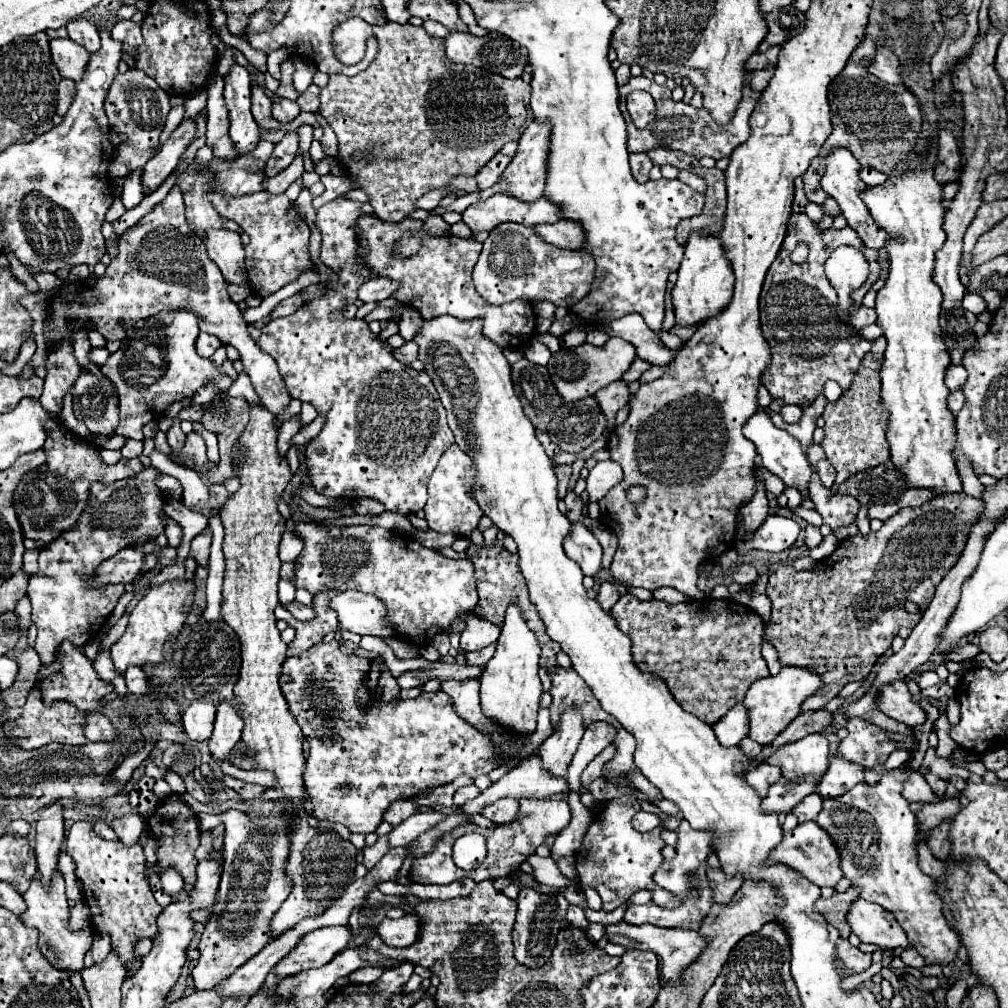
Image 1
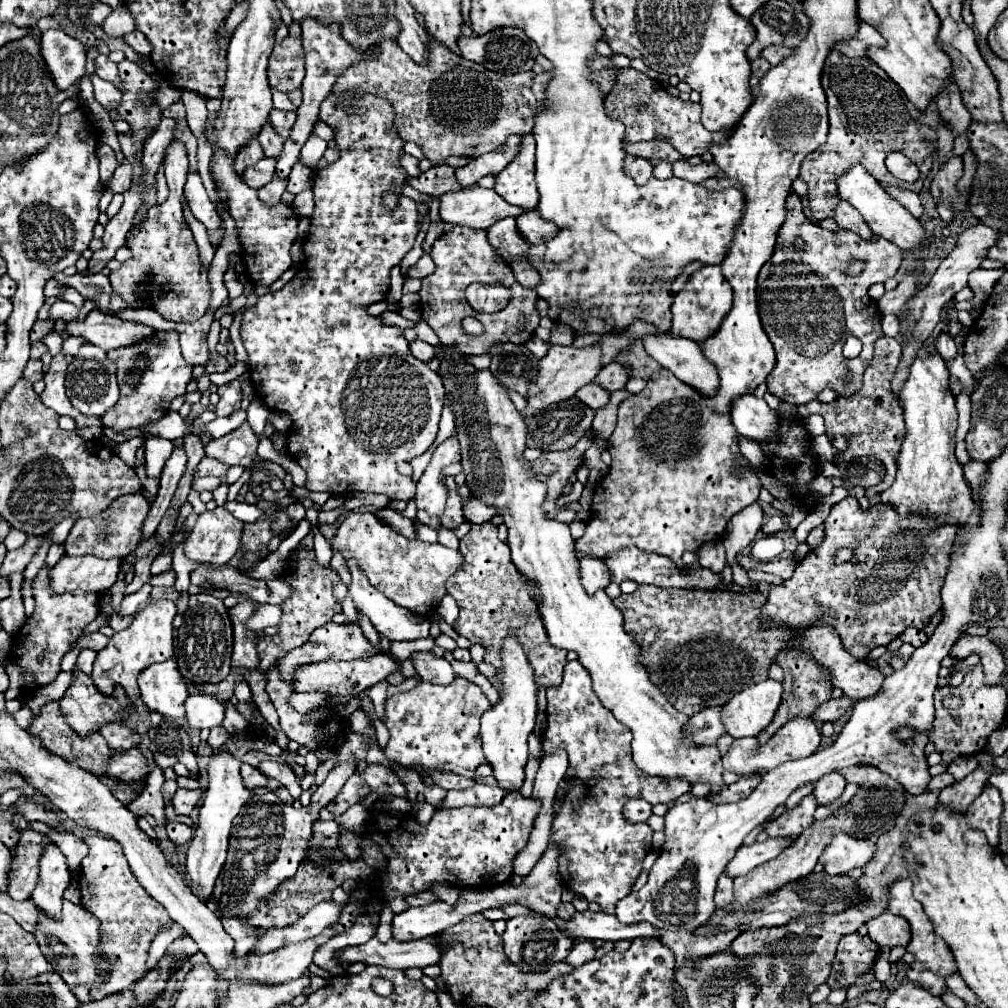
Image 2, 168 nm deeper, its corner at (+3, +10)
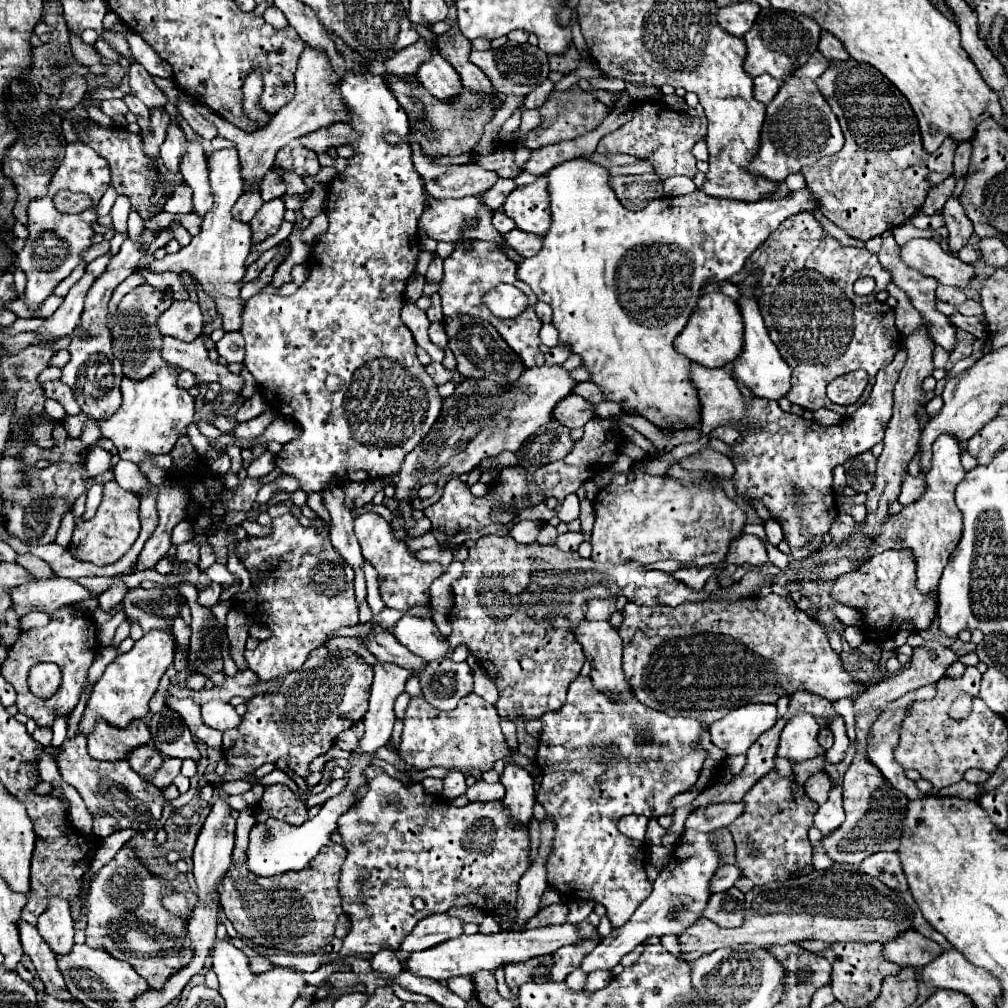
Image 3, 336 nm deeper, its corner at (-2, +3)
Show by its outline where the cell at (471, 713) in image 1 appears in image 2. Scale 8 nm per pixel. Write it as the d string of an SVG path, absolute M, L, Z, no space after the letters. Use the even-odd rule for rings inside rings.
M419 651L419 653L413 653L411 657L415 661L417 675L423 681L431 681L437 685L449 685L455 679L455 671L449 661L433 657L429 651Z

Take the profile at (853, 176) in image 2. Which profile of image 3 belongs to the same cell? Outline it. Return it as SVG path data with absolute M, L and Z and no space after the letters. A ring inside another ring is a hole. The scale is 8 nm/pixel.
M914 238L904 244L902 258L908 266L936 278L946 286L966 288L978 276L974 266L960 262L956 256L944 252L938 242L928 238Z

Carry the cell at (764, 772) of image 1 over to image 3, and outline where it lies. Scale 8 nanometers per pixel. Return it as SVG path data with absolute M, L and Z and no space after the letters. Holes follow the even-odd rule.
M744 802L736 804L722 804L722 806L708 806L704 810L694 810L686 818L686 828L696 832L712 832L732 824L744 812Z

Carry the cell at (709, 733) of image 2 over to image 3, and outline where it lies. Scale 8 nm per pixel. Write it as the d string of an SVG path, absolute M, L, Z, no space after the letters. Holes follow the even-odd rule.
M578 676L568 688L566 704L558 712L548 712L540 720L542 736L536 764L542 772L542 784L536 800L544 806L556 828L552 852L546 860L548 884L566 898L594 900L606 906L606 916L612 926L624 926L634 910L650 896L652 884L646 880L644 872L646 846L624 838L624 834L618 836L616 822L626 814L664 816L674 812L670 800L696 782L706 758L702 750L696 750L704 726L692 718L670 718L668 714L660 714L640 704L634 696L626 700L610 700L592 686L590 676Z

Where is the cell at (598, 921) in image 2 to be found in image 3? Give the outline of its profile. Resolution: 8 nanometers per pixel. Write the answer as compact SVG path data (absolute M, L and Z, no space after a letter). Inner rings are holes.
M560 924L560 926L544 926L544 928L534 928L534 930L524 930L524 932L498 932L498 934L474 934L466 936L462 934L460 938L448 940L440 946L434 946L432 950L422 950L422 952L412 952L410 960L404 964L404 970L416 974L416 976L426 976L438 982L444 982L448 978L464 976L464 974L474 974L480 970L496 970L500 966L512 964L512 962L526 962L536 956L544 954L554 954L560 946L578 942L576 926L574 924Z

